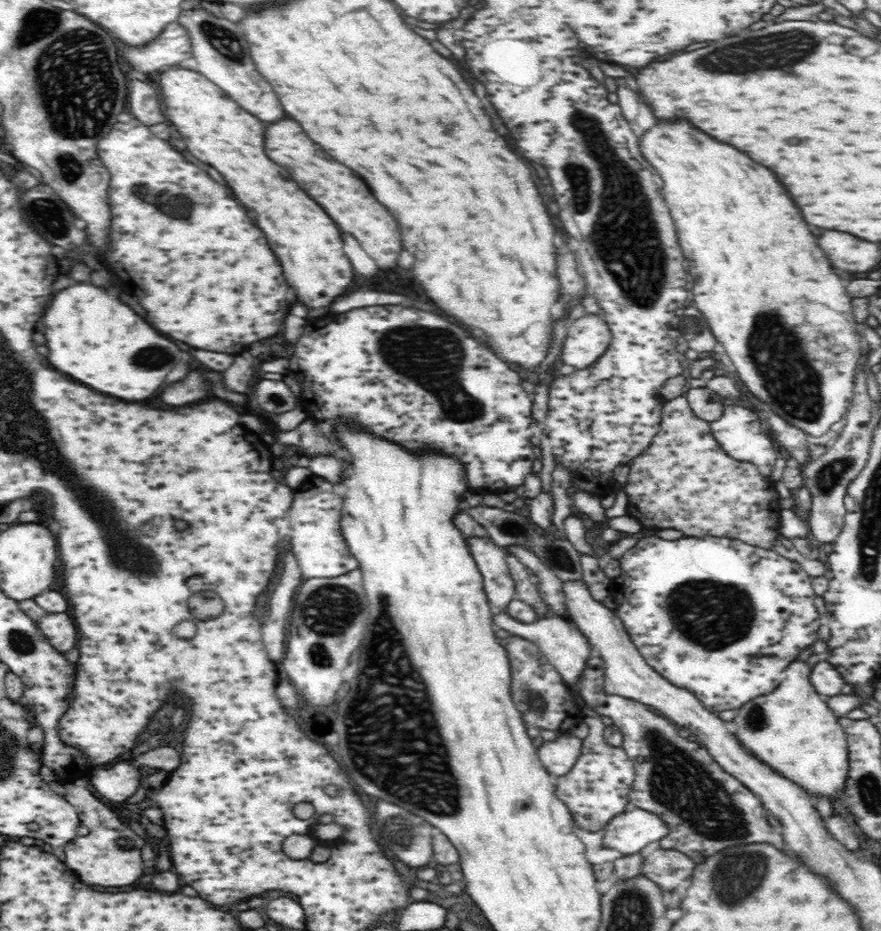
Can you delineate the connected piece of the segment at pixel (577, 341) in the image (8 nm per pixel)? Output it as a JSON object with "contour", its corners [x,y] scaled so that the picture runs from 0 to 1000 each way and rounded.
{"contour":[[[666,336],[652,344],[645,349],[644,356],[636,385],[656,397],[675,392],[690,376],[696,363],[690,347],[680,336]]]}

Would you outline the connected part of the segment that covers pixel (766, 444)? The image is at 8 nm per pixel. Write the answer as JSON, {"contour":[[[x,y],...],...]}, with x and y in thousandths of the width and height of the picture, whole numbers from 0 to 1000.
{"contour":[[[827,433],[822,438],[822,445],[815,451],[806,453],[806,459],[808,459],[808,468],[813,469],[814,477],[817,477],[817,481],[822,482],[826,490],[840,496],[851,496],[867,512],[875,512],[883,492],[883,483],[875,468],[865,460],[865,453],[858,447],[858,443],[844,436]]]}

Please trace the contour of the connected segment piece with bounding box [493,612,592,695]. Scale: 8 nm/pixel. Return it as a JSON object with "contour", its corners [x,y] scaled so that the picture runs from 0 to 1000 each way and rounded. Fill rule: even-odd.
{"contour":[[[575,658],[560,661],[560,670],[570,677],[578,678],[581,682],[589,682],[603,687],[612,694],[624,713],[637,724],[640,733],[649,741],[649,745],[656,747],[655,729],[662,722],[662,716],[667,707],[671,706],[672,693],[667,690],[667,684],[658,679],[650,666],[645,662],[628,661],[611,665],[604,670],[595,670]]]}

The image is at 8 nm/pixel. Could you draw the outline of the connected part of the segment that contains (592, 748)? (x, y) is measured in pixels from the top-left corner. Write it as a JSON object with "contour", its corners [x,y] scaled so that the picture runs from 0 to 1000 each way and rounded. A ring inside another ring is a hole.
{"contour":[[[667,758],[659,759],[659,766],[669,786],[661,794],[662,802],[654,821],[642,831],[632,835],[630,852],[647,870],[654,888],[679,894],[699,875],[716,869],[714,855],[722,838],[722,824],[708,802],[691,800],[686,795],[687,780],[682,767]]]}

